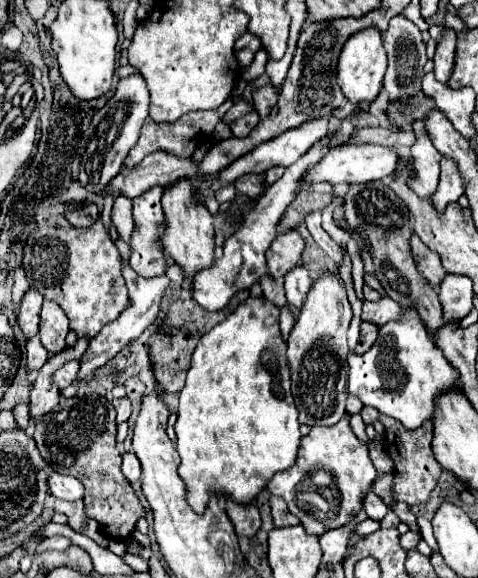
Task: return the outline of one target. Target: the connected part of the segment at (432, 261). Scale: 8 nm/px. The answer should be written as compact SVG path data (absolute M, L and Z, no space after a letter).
M417 234L411 236L411 252L413 252L413 258L415 258L415 264L419 268L419 272L433 284L433 286L439 286L443 276L447 272L443 272L443 266L441 266L441 260L439 260L439 254L431 252L421 240Z

